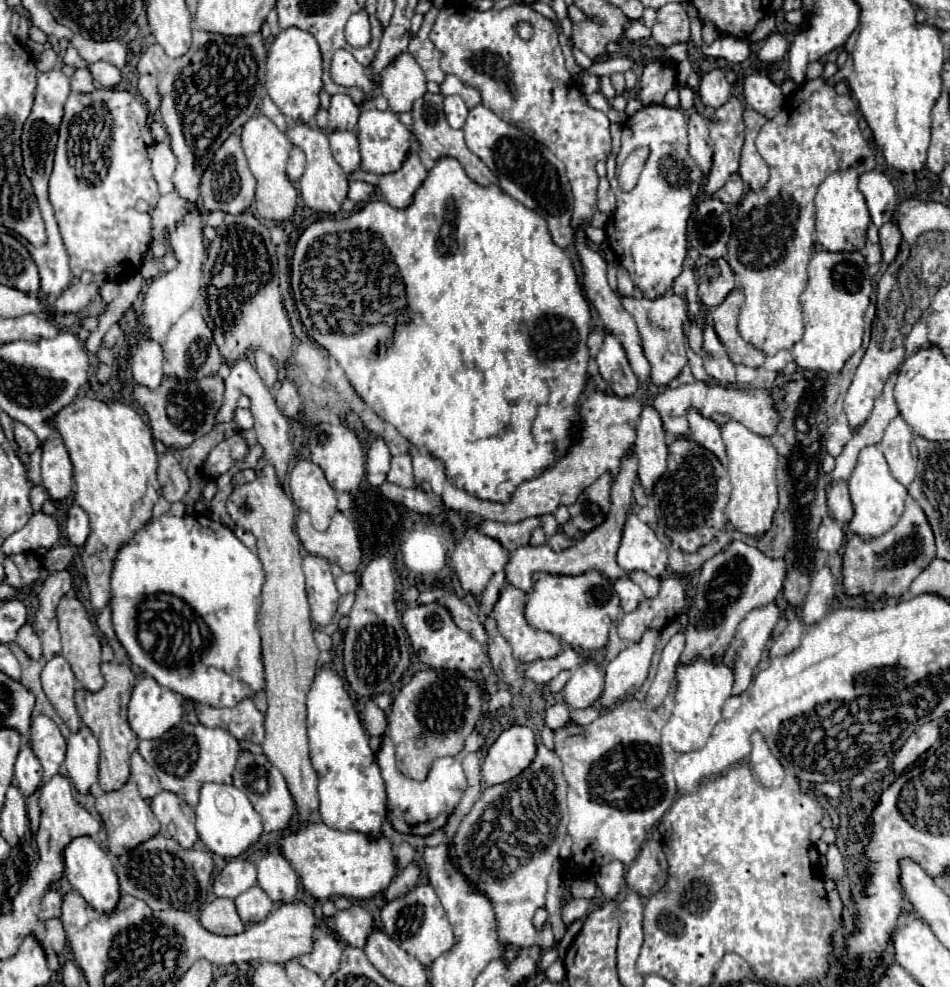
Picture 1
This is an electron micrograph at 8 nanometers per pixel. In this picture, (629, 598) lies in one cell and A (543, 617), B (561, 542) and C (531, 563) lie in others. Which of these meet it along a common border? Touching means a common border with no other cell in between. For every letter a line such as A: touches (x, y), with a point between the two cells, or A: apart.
A: touches (618, 596)
B: apart
C: touches (632, 582)

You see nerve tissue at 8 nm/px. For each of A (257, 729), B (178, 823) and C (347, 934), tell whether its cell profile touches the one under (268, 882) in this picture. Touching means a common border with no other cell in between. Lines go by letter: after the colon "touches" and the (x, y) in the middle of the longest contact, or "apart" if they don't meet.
A: apart
B: apart
C: apart

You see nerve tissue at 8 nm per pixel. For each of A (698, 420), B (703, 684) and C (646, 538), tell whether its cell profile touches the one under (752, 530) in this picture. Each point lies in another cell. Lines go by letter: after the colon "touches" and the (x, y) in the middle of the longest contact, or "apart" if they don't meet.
A: touches (724, 444)
B: apart
C: apart

